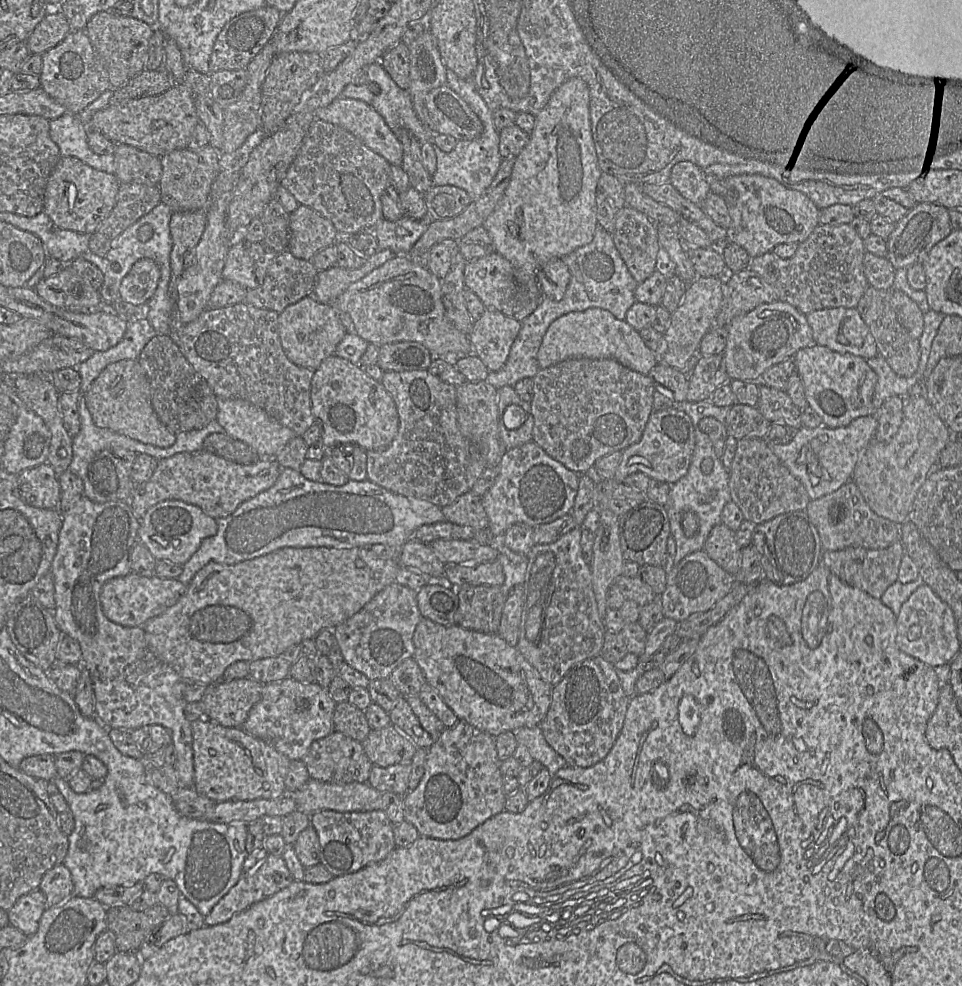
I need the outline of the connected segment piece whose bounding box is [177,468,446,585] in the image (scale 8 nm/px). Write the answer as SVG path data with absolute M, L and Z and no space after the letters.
M283 468L276 482L269 489L244 501L232 514L215 519L217 533L204 539L199 549L183 565L183 572L177 578L188 585L195 574L211 562L237 564L251 560L284 547L306 548L327 547L350 549L383 544L400 551L422 525L446 521L442 509L428 501L393 493L372 481L348 480L342 486L315 482L305 478L300 471Z

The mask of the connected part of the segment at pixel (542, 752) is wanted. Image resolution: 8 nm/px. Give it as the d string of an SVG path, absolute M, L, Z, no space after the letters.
M539 726L522 727L512 732L518 744L525 745L533 759L540 762L552 775L567 765L565 759L547 743Z

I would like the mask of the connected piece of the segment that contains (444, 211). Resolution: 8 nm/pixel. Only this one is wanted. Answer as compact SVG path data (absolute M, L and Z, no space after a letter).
M433 185L424 197L430 221L449 220L463 212L472 201L465 190L452 185Z

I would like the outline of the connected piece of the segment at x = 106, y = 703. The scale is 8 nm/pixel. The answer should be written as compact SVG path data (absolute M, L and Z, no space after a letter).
M82 496L69 510L61 513L62 526L59 531L58 545L55 556L52 561L50 573L54 580L54 598L55 609L53 610L55 622L63 635L71 636L76 639L81 648L82 659L81 667L88 671L93 684L93 690L95 695L95 717L101 724L108 729L119 729L124 731L133 731L139 728L143 728L149 725L160 725L168 729L172 736L172 745L176 750L176 763L174 768L176 769L178 779L181 786L193 787L194 784L194 764L193 764L193 748L192 748L192 729L191 723L185 717L186 701L184 700L184 692L187 689L189 683L181 678L170 666L159 660L153 652L149 649L145 631L143 627L124 627L120 624L116 624L110 621L103 613L101 606L101 590L103 585L115 578L125 576L131 573L130 566L130 553L133 546L138 542L138 530L140 528L140 520L137 519L127 501L109 501L105 503L96 503L88 499L86 496Z

